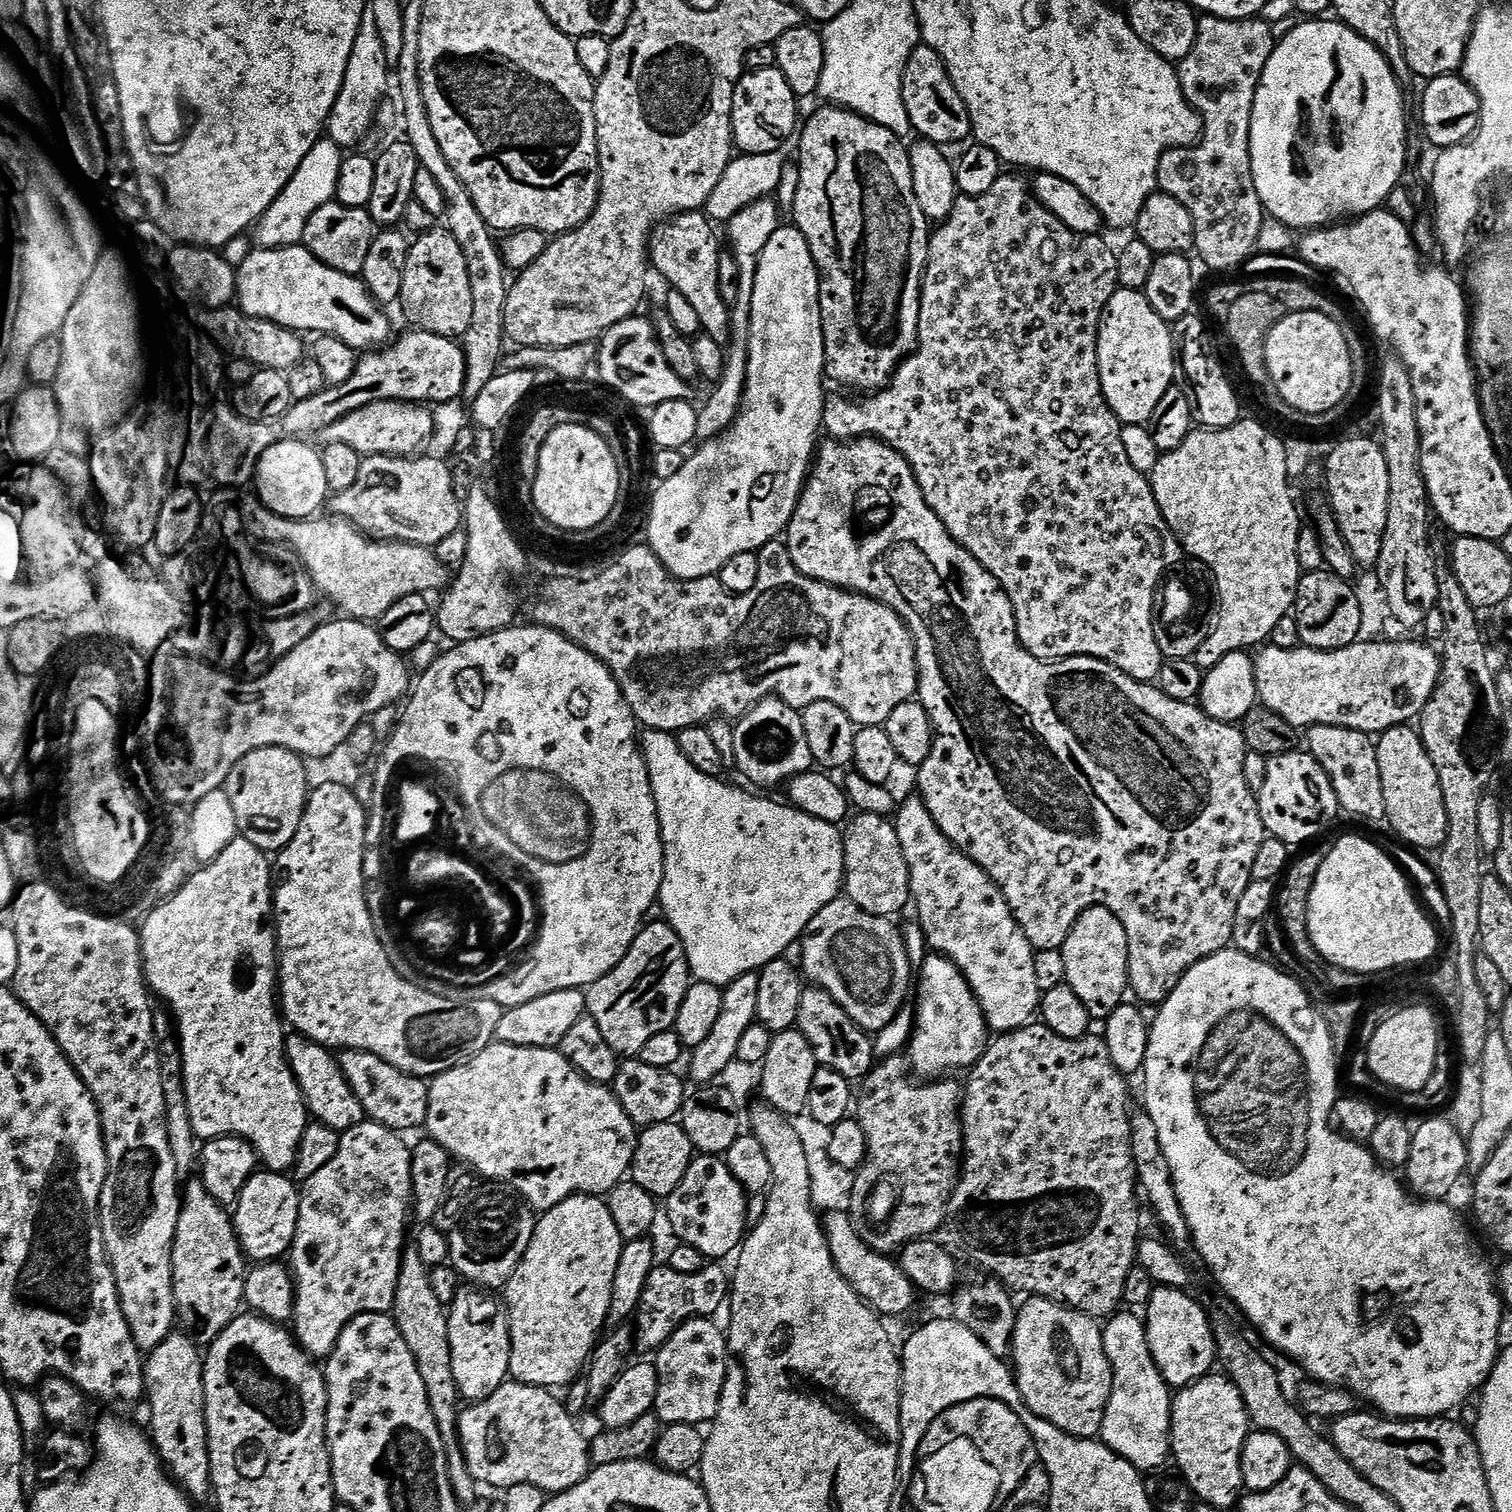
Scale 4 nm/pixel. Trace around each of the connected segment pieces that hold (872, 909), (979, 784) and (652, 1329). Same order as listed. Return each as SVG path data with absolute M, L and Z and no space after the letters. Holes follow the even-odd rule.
M860 812L853 822L852 829L844 836L844 874L846 877L847 899L856 904L857 909L873 916L892 918L895 912L909 907L912 895L912 875L906 862L906 854L902 850L902 842L898 840L898 830L895 823L888 816L878 813Z
M879 438L829 443L819 449L818 456L819 459L821 456L824 460L832 460L832 464L826 465L820 476L809 475L800 502L796 505L796 512L786 529L787 554L801 575L869 596L883 602L889 609L904 612L908 606L918 612L926 608L943 608L955 626L956 648L952 648L952 652L964 660L964 664L952 664L952 660L948 660L948 672L952 672L952 680L960 680L960 692L956 687L946 689L955 695L955 713L957 711L962 714L966 710L964 694L976 692L976 724L972 720L955 720L951 715L935 720L934 732L940 735L940 741L935 741L932 753L918 768L919 795L936 819L936 825L953 844L967 852L972 861L991 876L1012 907L1026 938L1039 951L1060 950L1076 930L1080 917L1092 908L1109 908L1116 913L1134 937L1135 943L1140 943L1140 996L1148 1004L1159 1005L1175 991L1190 969L1233 943L1234 929L1238 924L1236 911L1239 900L1246 893L1257 870L1259 850L1266 839L1266 823L1261 813L1261 801L1255 791L1252 793L1248 776L1244 773L1244 763L1250 755L1245 733L1227 724L1232 723L1227 719L1217 718L1203 707L1195 708L1196 704L1187 700L1168 697L1155 683L1138 681L1126 675L1121 668L1107 664L1105 660L1093 656L1071 656L1065 660L1047 662L1030 654L1020 642L1019 619L1011 596L983 564L953 539L940 516L928 505L907 457L891 443ZM964 608L974 624L978 624L978 630L982 632L980 636L960 636L963 633ZM989 648L1004 656L1004 672L1000 672Z
M709 1263L696 1272L676 1272L670 1266L659 1265L650 1272L643 1297L656 1298L656 1302L643 1305L638 1344L646 1349L661 1349L675 1331L687 1320L698 1317L713 1317L731 1295L731 1275L717 1263ZM712 1264L712 1265L711 1265Z

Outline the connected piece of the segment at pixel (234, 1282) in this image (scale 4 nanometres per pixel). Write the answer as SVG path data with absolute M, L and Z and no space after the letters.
M203 1183L192 1185L182 1196L180 1221L172 1249L173 1290L181 1317L193 1320L208 1342L216 1339L241 1315L250 1273L249 1257L236 1235L233 1217L208 1193Z

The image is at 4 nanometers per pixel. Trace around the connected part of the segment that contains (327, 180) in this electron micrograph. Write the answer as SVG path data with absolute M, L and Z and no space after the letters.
M322 138L316 143L292 181L284 187L284 193L260 217L260 248L288 248L291 244L299 244L305 239L303 236L308 232L308 223L311 222L312 216L314 220L320 209L333 203L337 197L336 187L342 183L341 172L345 159L342 148L329 138Z

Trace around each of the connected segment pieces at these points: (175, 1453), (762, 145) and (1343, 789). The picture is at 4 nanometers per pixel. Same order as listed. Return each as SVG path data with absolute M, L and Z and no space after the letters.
M171 1334L168 1336L159 1347L153 1349L147 1357L144 1366L144 1383L146 1385L146 1401L148 1400L148 1408L152 1411L152 1432L150 1428L151 1437L154 1439L154 1446L160 1453L161 1459L167 1464L169 1471L175 1476L175 1479L183 1486L184 1490L193 1497L209 1495L212 1487L211 1480L211 1458L208 1449L208 1423L204 1417L204 1360L202 1359L202 1352L196 1349L196 1344L188 1336L178 1336L178 1334Z
M771 66L772 68L760 68L757 72L749 71L747 75L741 79L738 85L738 103L735 110L732 111L732 135L734 144L741 153L751 154L770 154L771 152L779 152L785 146L784 143L791 138L792 135L797 135L798 129L802 124L800 118L800 108L796 91L790 86L790 82L784 77L784 73L779 67Z
M1314 726L1307 729L1307 751L1321 764L1332 778L1341 809L1364 820L1384 820L1388 804L1380 804L1382 774L1376 753L1377 741L1369 733L1342 726Z

